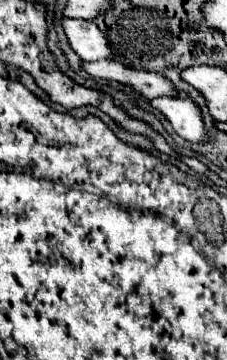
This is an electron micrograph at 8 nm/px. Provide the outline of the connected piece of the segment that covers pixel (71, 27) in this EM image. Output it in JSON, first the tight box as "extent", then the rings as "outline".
{"extent":[62,18,112,62],"outline":[[[62,18],[62,28],[68,38],[70,48],[88,62],[112,58],[112,50],[108,48],[108,38],[96,28],[94,22]]]}

